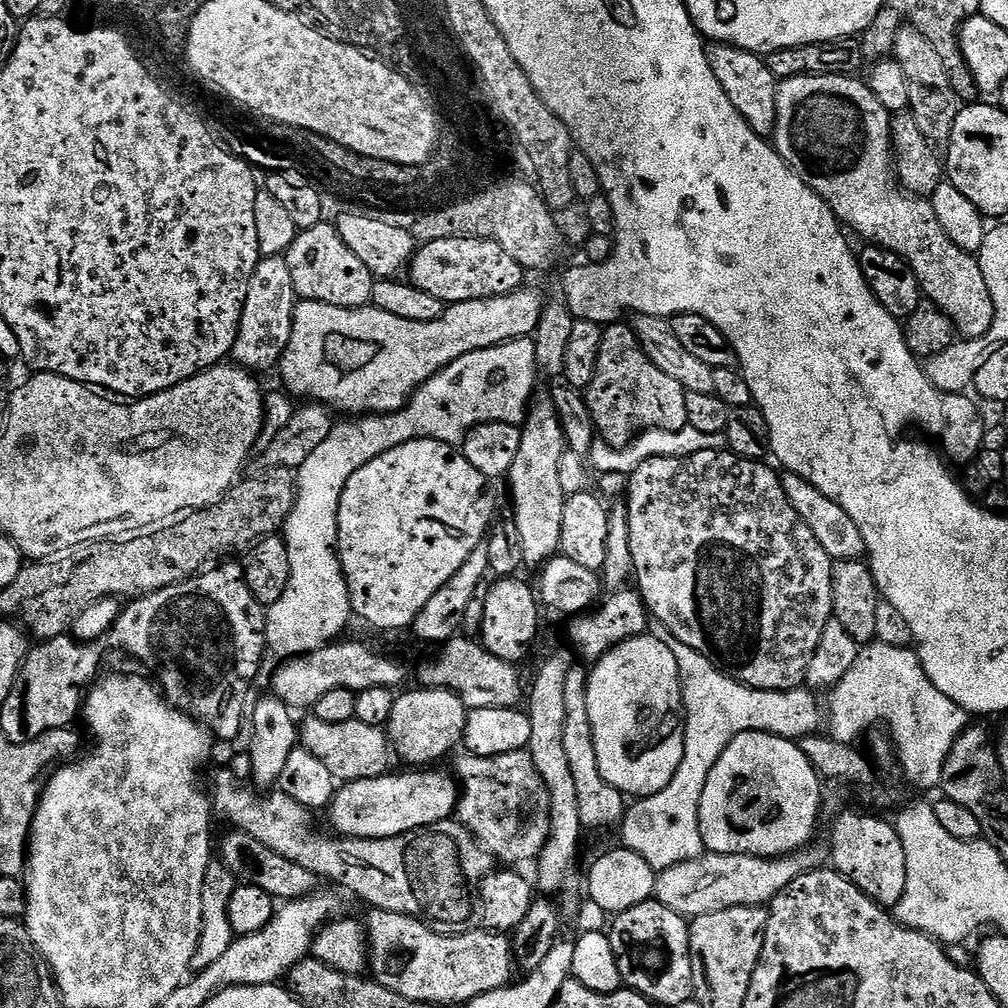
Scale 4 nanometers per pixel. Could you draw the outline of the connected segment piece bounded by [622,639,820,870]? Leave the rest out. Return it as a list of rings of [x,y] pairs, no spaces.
[[[669,639],[670,654],[678,662],[680,671],[680,687],[684,693],[684,753],[682,762],[674,774],[672,781],[658,794],[646,796],[635,801],[636,804],[627,809],[622,821],[624,828],[623,847],[641,855],[652,869],[663,870],[670,866],[678,866],[682,862],[690,862],[694,858],[705,855],[704,839],[700,833],[700,799],[706,786],[706,778],[710,778],[710,770],[718,762],[722,750],[738,734],[743,732],[765,732],[781,736],[787,740],[799,741],[805,736],[813,735],[820,724],[820,708],[813,693],[807,687],[792,688],[788,692],[767,692],[757,688],[747,688],[737,680],[731,680],[725,672],[720,672],[705,658],[690,646]]]

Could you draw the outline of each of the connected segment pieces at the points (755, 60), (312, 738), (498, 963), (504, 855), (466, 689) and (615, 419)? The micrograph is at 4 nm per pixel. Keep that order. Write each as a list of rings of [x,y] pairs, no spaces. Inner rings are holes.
[[[715,42],[709,43],[705,47],[705,52],[715,77],[726,90],[731,104],[747,121],[750,130],[765,138],[771,137],[776,130],[778,81],[769,70],[765,59],[757,53]]]
[[[309,715],[309,720],[299,725],[299,747],[306,749],[314,758],[322,758],[326,762],[326,770],[337,782],[350,780],[373,780],[376,776],[385,775],[389,771],[388,763],[394,760],[388,733],[384,728],[366,726],[366,722],[351,720],[350,722],[322,722],[316,715]]]
[[[379,910],[369,913],[366,931],[371,979],[402,998],[410,998],[426,1006],[467,1006],[479,995],[506,988],[513,983],[512,942],[505,933],[460,930],[449,934],[406,914]]]
[[[526,750],[497,756],[464,754],[456,764],[454,776],[458,781],[458,799],[454,816],[477,845],[499,863],[501,860],[504,863],[501,865],[504,866],[520,866],[516,864],[524,864],[527,860],[535,861],[548,840],[550,796],[534,766],[532,755]]]
[[[455,636],[442,647],[436,659],[426,663],[420,670],[419,685],[425,688],[444,689],[460,696],[463,704],[472,711],[486,708],[519,707],[524,698],[524,685],[511,661],[498,658],[485,650],[475,639]]]
[[[624,322],[609,324],[603,329],[604,337],[600,340],[600,353],[596,356],[596,369],[592,372],[592,381],[586,389],[589,414],[599,439],[612,448],[625,448],[639,433],[648,428],[677,432],[688,424],[686,418],[685,385],[679,384],[676,376],[666,374],[654,362],[650,362],[647,354],[641,350],[637,333]]]

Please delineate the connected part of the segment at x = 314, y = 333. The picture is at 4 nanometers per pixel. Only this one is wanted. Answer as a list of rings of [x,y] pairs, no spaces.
[[[523,286],[515,292],[498,297],[450,304],[431,318],[411,321],[373,306],[343,308],[330,306],[326,302],[300,300],[292,315],[292,333],[284,354],[280,357],[278,373],[284,379],[283,387],[293,397],[301,396],[301,401],[304,402],[325,405],[336,412],[348,412],[344,414],[396,412],[411,400],[431,376],[450,366],[450,362],[474,350],[486,350],[495,344],[504,344],[507,340],[531,337],[536,331],[545,305],[546,300],[534,289]]]

